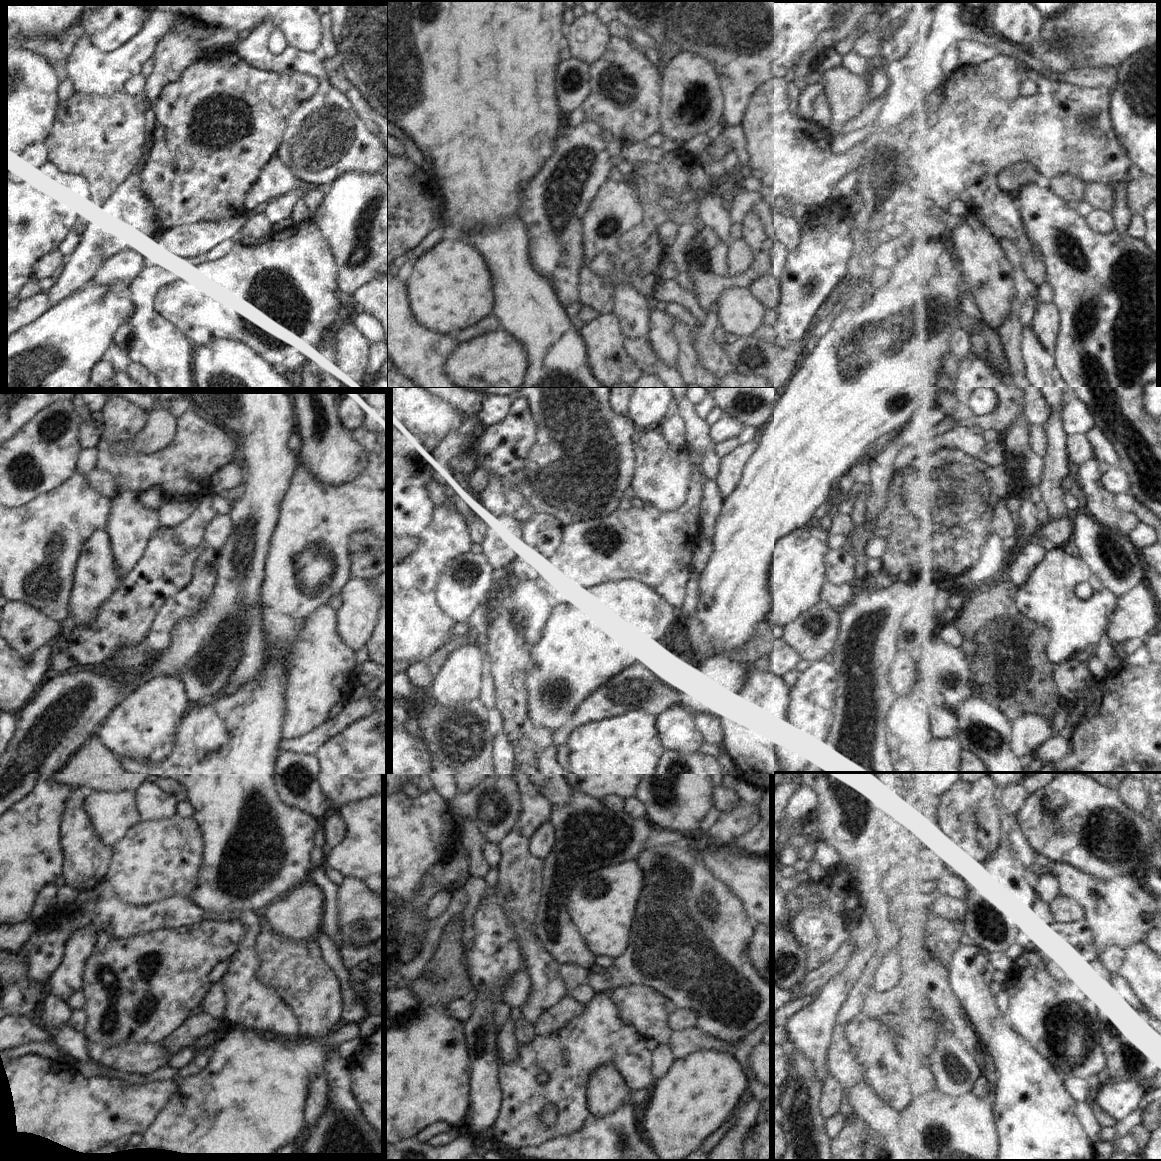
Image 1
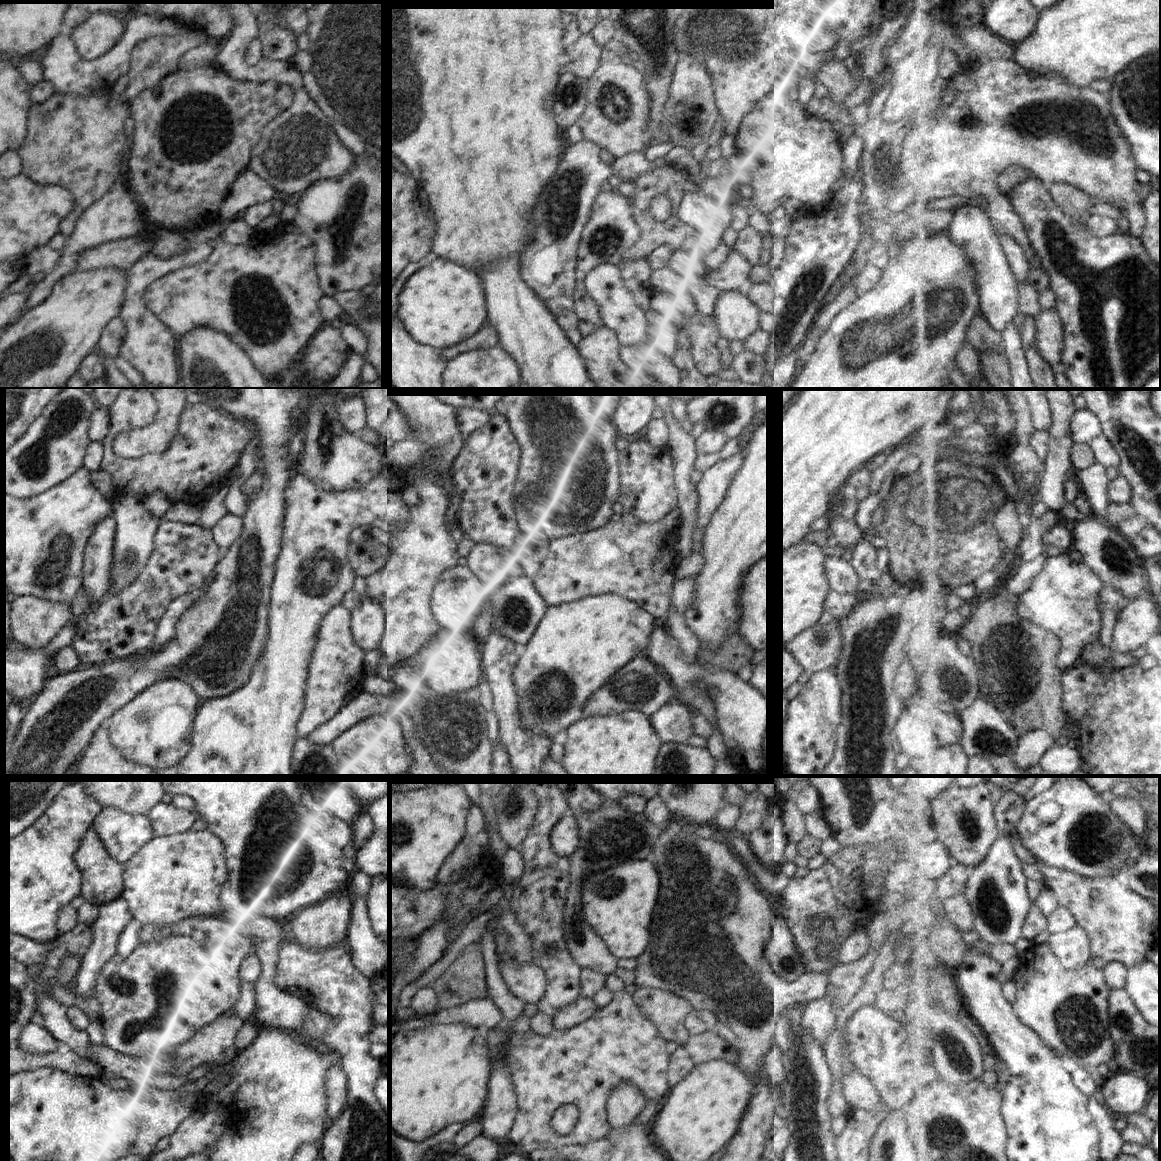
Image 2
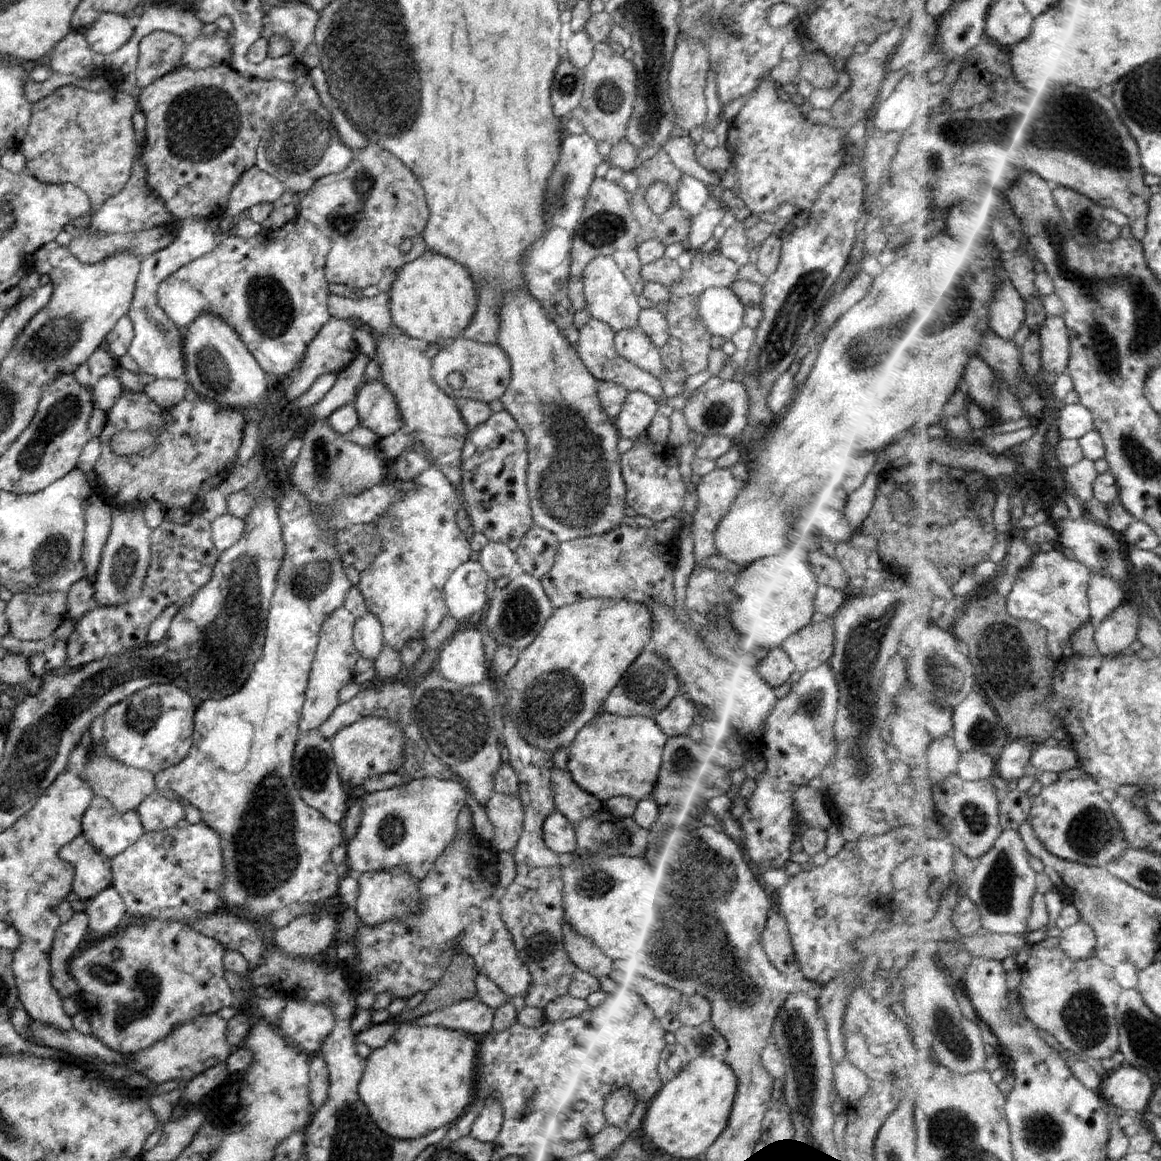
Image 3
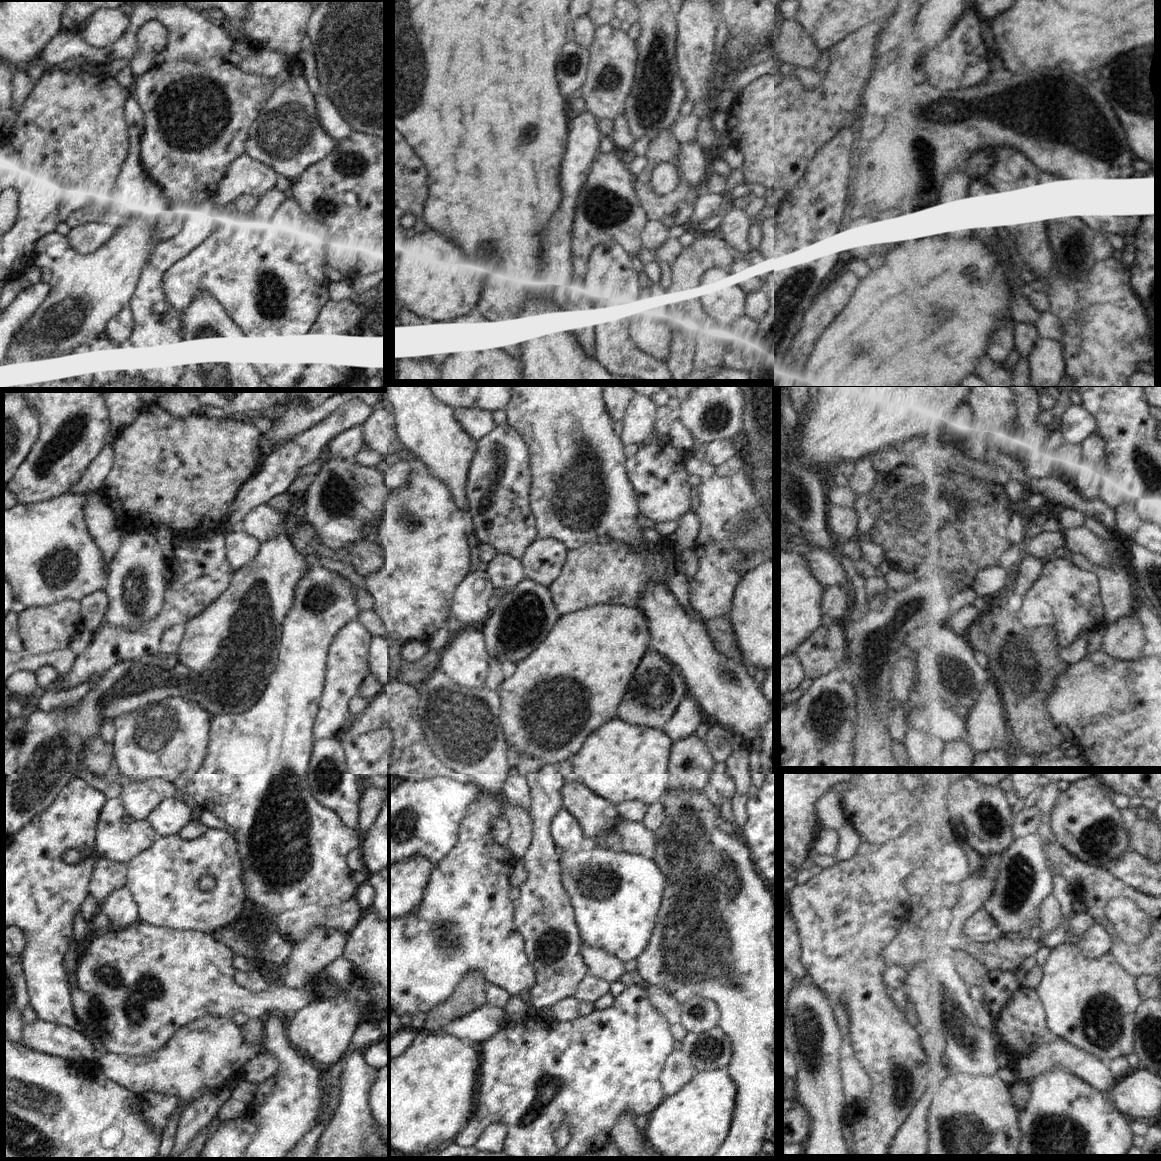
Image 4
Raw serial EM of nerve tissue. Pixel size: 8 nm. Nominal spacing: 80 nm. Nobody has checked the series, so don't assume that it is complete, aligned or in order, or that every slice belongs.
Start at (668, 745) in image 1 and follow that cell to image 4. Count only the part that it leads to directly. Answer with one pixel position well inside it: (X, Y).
(688, 717)

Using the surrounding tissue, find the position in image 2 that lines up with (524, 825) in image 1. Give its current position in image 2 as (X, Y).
(544, 823)

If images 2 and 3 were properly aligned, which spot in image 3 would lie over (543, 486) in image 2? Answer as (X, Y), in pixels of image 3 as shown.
(551, 477)

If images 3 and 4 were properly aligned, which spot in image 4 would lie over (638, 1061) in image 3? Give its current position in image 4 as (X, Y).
(644, 1067)

